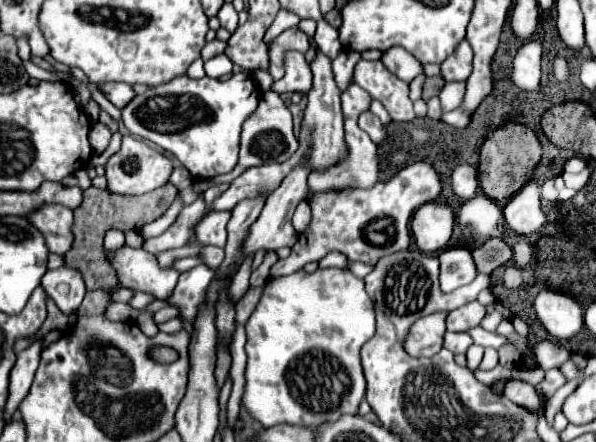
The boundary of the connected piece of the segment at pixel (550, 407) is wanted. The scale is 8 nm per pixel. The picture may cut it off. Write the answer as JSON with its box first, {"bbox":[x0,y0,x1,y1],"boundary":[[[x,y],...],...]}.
{"bbox":[544,379,580,426],"boundary":[[[578,379],[568,380],[564,386],[560,387],[552,397],[544,402],[544,416],[548,420],[548,424],[553,426],[554,417],[561,409],[564,400],[574,392],[580,381]]]}

